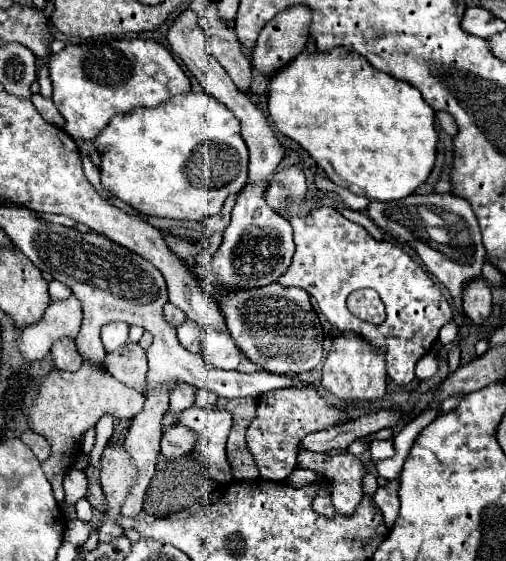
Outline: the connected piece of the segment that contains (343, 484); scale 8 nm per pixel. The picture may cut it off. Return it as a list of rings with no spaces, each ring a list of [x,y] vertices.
[[[298,449],[298,469],[312,469],[322,473],[324,477],[334,481],[332,489],[332,503],[334,509],[342,515],[350,515],[356,511],[360,499],[362,499],[362,477],[366,473],[362,461],[352,455],[336,455],[336,457],[324,457],[320,453]]]

